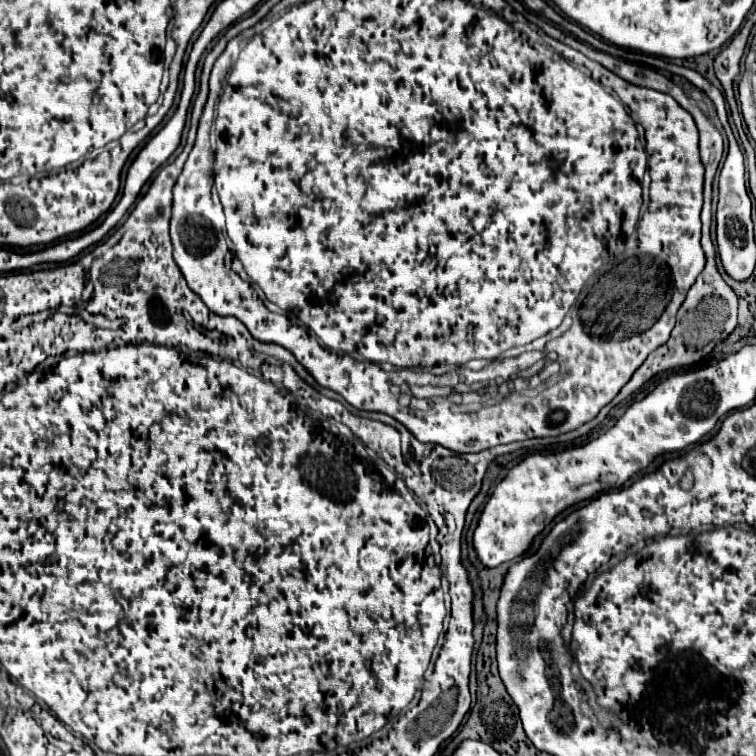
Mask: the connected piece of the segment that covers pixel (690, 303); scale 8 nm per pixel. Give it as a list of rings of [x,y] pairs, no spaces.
[[[704,204],[704,208],[702,208],[702,250],[706,254],[706,266],[704,266],[702,274],[698,276],[698,280],[694,282],[694,286],[690,288],[684,304],[678,310],[678,322],[674,326],[674,334],[670,336],[670,340],[664,346],[654,350],[646,358],[646,362],[634,372],[632,380],[618,394],[620,400],[626,398],[628,394],[632,394],[634,390],[638,390],[644,382],[648,382],[658,372],[700,362],[704,356],[708,356],[714,350],[716,344],[724,342],[728,338],[728,334],[736,328],[738,300],[736,300],[734,290],[722,280],[722,276],[716,270],[716,252],[714,252],[714,245],[710,240],[710,204]]]

